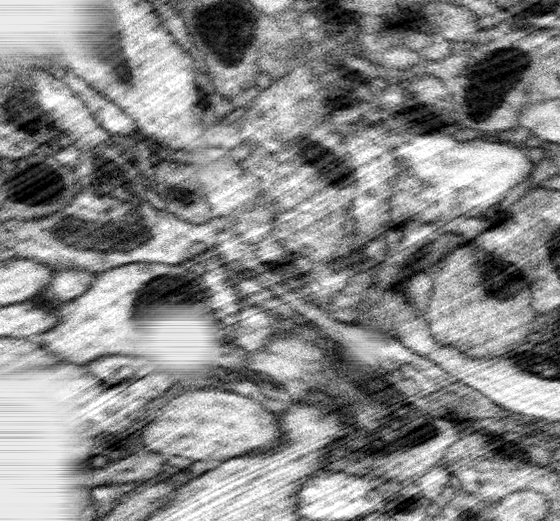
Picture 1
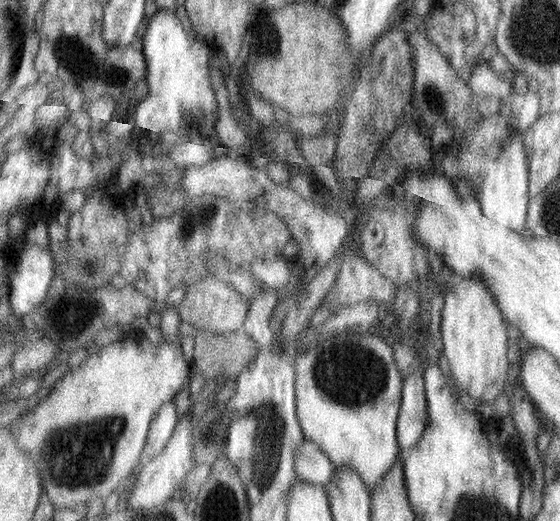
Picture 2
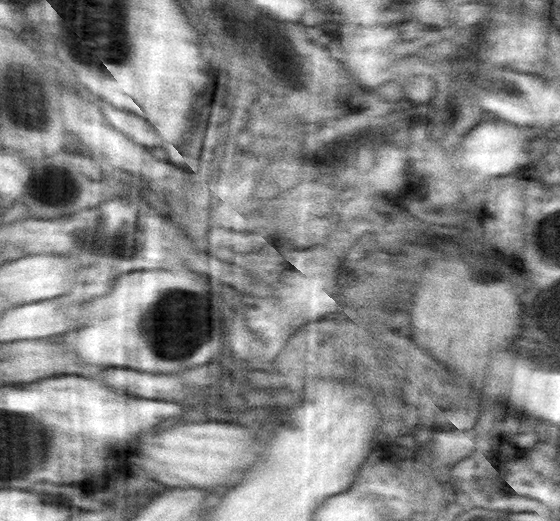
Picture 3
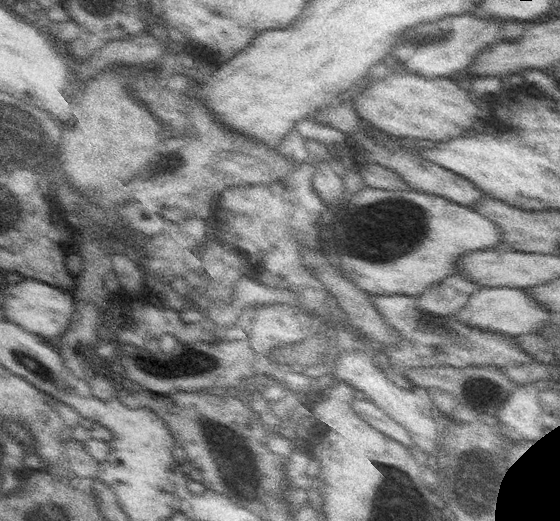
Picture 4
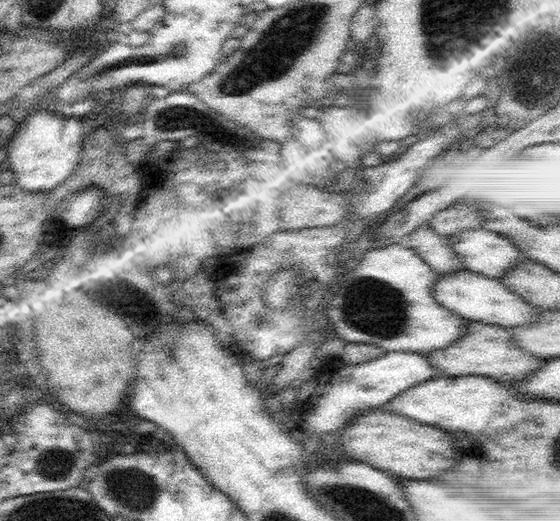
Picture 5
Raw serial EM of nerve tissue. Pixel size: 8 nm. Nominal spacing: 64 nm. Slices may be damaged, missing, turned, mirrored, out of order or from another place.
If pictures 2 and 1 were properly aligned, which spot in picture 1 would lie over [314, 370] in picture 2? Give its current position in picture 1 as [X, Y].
[172, 275]

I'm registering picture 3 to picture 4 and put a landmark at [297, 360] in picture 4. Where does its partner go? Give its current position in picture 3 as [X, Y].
[207, 165]

